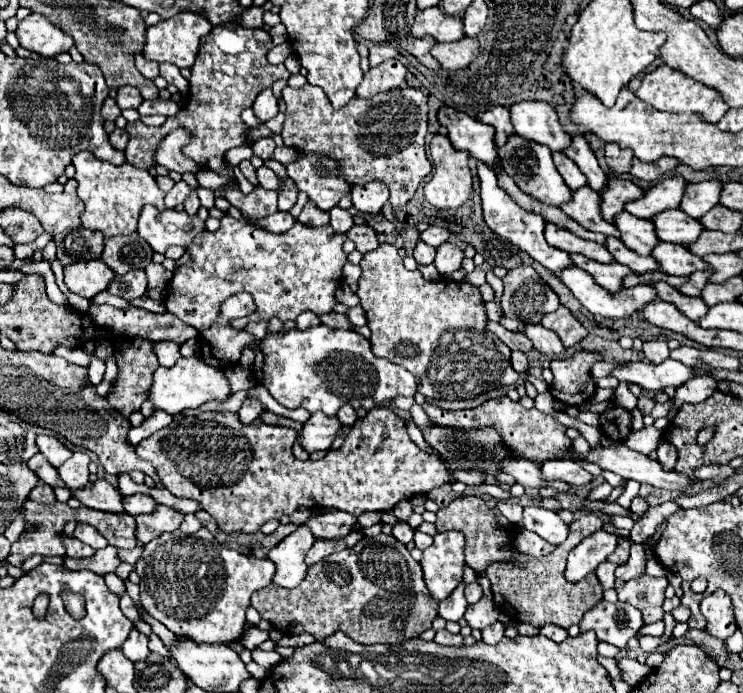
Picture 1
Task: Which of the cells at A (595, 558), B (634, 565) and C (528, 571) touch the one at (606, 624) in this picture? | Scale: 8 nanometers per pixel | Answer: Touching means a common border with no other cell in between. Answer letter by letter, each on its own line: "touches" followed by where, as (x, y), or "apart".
A: apart
B: apart
C: touches (588, 609)

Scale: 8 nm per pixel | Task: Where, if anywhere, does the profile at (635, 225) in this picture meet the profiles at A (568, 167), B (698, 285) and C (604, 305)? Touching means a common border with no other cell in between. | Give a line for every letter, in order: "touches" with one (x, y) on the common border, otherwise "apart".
A: apart
B: apart
C: apart

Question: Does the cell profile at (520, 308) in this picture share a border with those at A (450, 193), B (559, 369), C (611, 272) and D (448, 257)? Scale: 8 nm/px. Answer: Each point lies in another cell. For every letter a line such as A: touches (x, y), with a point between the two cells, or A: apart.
A: apart
B: apart
C: apart
D: apart

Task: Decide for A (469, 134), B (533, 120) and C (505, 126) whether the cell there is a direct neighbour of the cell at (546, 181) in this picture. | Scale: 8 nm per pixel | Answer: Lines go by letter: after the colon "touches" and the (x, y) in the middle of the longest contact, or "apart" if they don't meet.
A: touches (499, 158)
B: touches (534, 141)
C: touches (506, 141)

